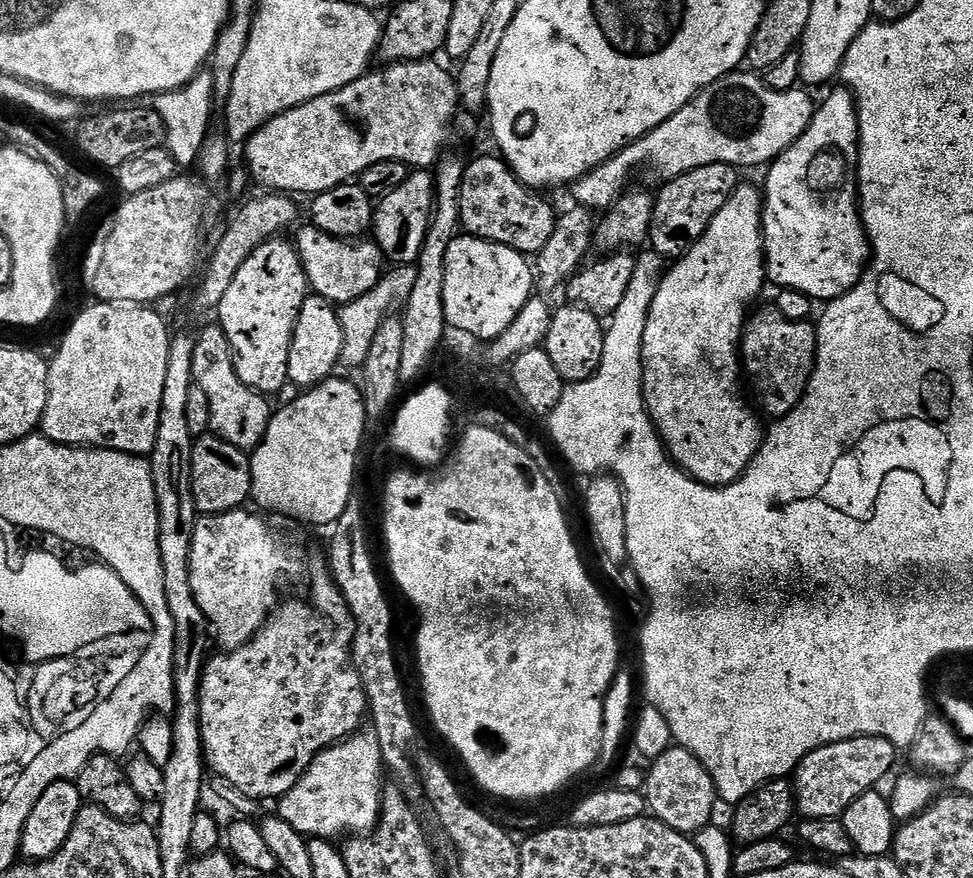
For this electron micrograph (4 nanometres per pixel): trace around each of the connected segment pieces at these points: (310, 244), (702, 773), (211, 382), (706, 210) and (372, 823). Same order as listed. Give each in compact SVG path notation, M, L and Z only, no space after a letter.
M307 227L294 237L294 243L308 274L311 291L315 295L328 300L334 306L343 306L370 294L379 285L382 277L380 267L386 264L385 252L379 244L368 238L349 242L347 239L326 234L321 228Z
M671 746L653 759L647 769L646 804L651 815L666 826L685 834L703 833L716 812L718 791L708 767L690 750Z
M212 322L201 336L195 337L195 342L192 379L199 395L201 392L208 399L208 412L212 415L211 431L235 448L255 450L264 441L264 435L272 422L274 408L264 401L267 399L261 393L246 386L238 376L232 346L219 323Z
M711 164L676 176L665 183L652 209L650 244L665 258L679 258L689 252L706 234L716 215L741 183L741 173L730 164Z
M361 730L357 732L356 735L348 737L347 740L342 740L333 744L332 747L317 756L315 762L308 767L302 779L300 779L285 796L279 797L278 805L280 804L280 808L278 808L278 814L286 822L290 822L290 826L294 826L294 830L298 830L305 838L337 838L336 836L342 835L343 832L352 832L348 834L371 833L382 820L382 809L386 795L386 787L384 788L384 772L386 773L386 765L384 763L382 747L379 746L379 738L377 738L376 733L372 730Z

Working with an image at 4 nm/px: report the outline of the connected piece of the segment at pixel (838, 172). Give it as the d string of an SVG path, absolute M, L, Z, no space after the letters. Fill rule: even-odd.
M833 87L828 97L817 107L812 116L810 126L786 149L781 156L773 160L768 172L768 192L764 196L764 255L766 257L766 276L769 281L777 284L777 289L789 292L801 292L811 296L813 301L831 302L844 296L855 284L860 283L860 277L864 275L870 264L870 241L868 233L864 230L864 221L860 215L858 203L858 161L860 159L860 114L856 110L856 98L847 87Z

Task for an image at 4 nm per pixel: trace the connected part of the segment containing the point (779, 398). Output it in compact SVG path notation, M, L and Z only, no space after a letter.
M775 306L759 308L751 313L744 330L742 368L747 379L748 376L752 379L765 410L776 416L772 418L783 418L796 411L808 394L808 384L812 381L813 370L816 369L816 328L811 323L786 318L786 314L782 314Z

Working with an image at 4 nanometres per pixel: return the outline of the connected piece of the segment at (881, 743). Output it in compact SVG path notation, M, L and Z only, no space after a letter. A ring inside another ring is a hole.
M859 736L826 744L812 752L794 773L799 815L810 820L843 817L844 811L864 792L873 791L891 774L896 752L898 745L881 736Z

